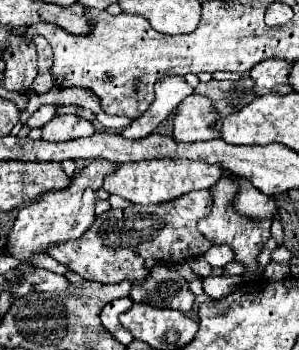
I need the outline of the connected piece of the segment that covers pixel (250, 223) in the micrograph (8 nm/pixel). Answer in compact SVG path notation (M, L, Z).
M223 171L223 177L219 179L219 183L209 189L211 197L213 197L213 205L211 205L211 213L199 221L199 231L207 239L211 239L215 245L221 245L221 243L231 245L235 251L235 259L245 263L247 279L255 279L257 273L253 273L253 271L257 269L259 249L271 237L271 219L261 219L261 221L243 219L243 215L235 215L235 211L231 211L231 199L235 199L235 191L239 191L239 187L235 187L235 183L231 183L231 175L233 175L231 171Z

